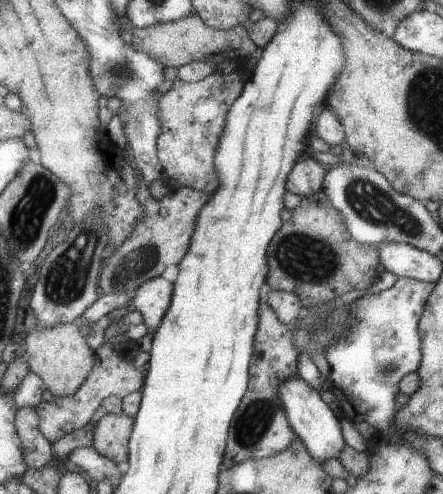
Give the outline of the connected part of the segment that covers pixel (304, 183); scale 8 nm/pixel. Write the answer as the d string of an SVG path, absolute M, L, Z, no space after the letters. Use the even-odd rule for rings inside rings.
M307 155L290 170L285 190L301 197L308 197L320 189L326 172L327 166Z

